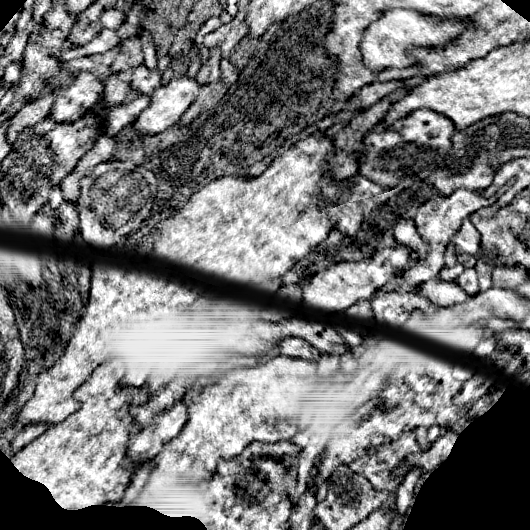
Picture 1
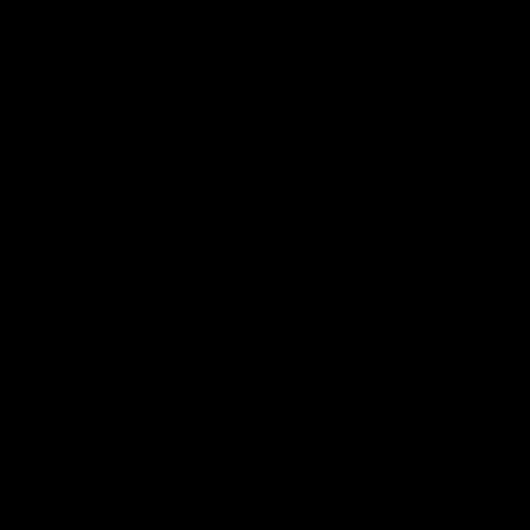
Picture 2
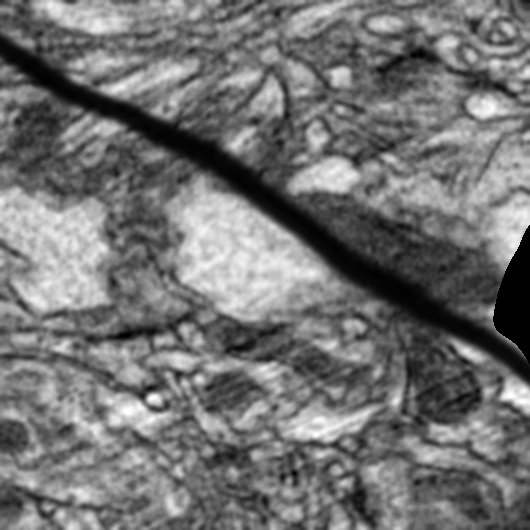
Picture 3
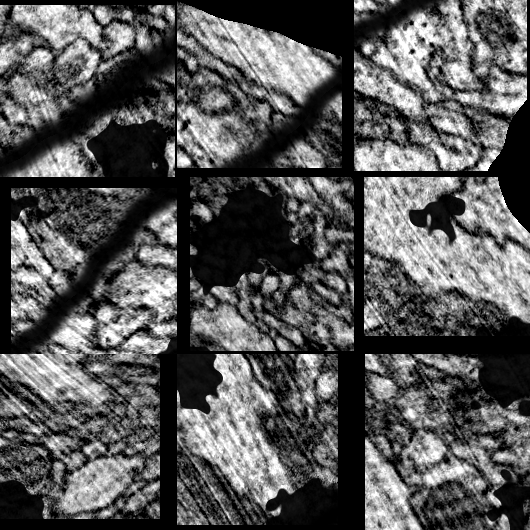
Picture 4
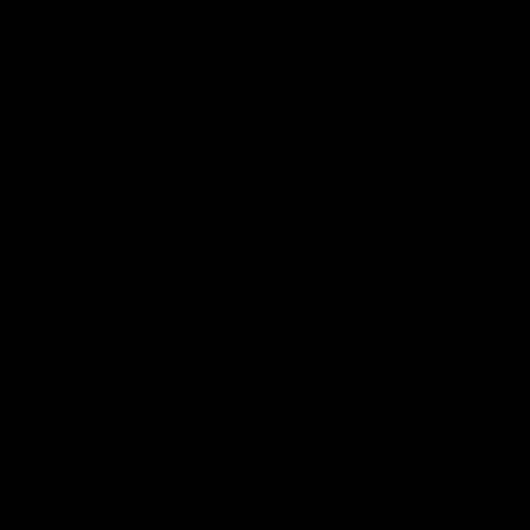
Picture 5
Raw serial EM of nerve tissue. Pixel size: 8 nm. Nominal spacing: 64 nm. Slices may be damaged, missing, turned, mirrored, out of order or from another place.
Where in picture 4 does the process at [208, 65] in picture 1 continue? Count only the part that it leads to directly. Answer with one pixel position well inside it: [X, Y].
[59, 282]

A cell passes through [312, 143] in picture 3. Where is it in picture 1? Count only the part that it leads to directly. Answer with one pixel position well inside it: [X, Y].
[147, 82]

